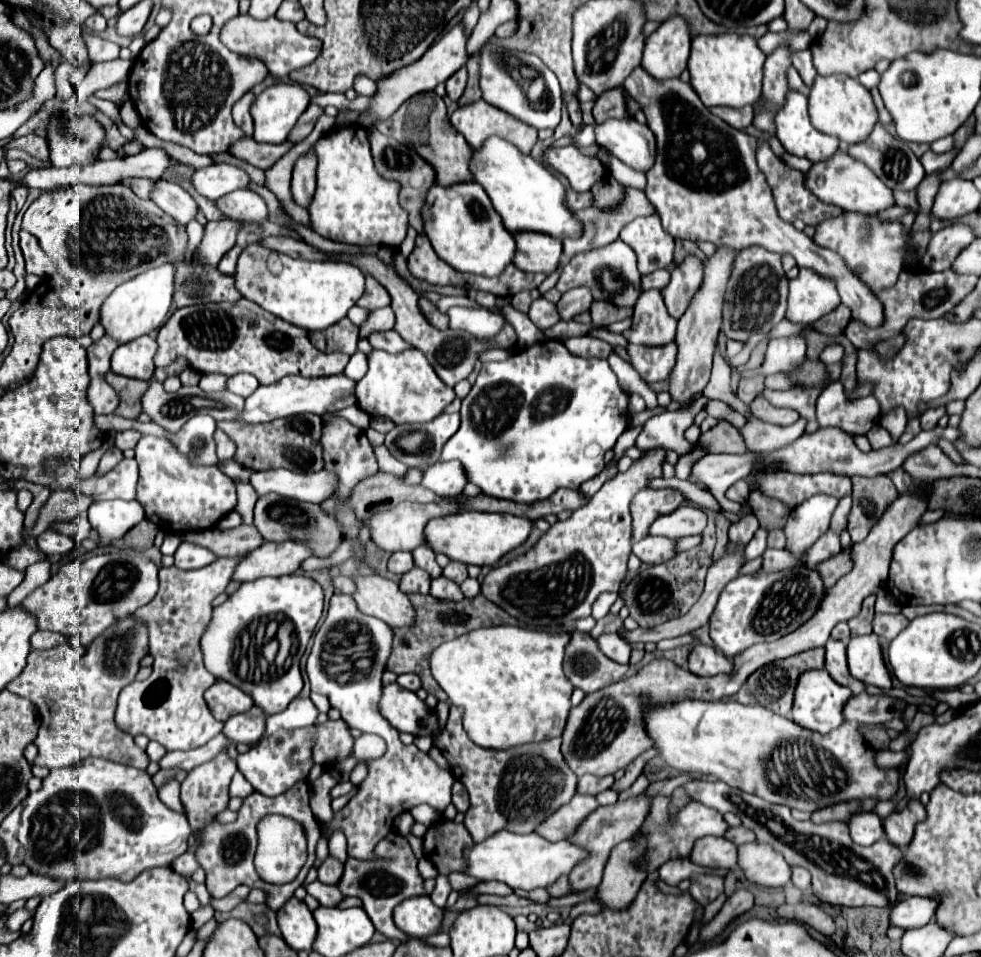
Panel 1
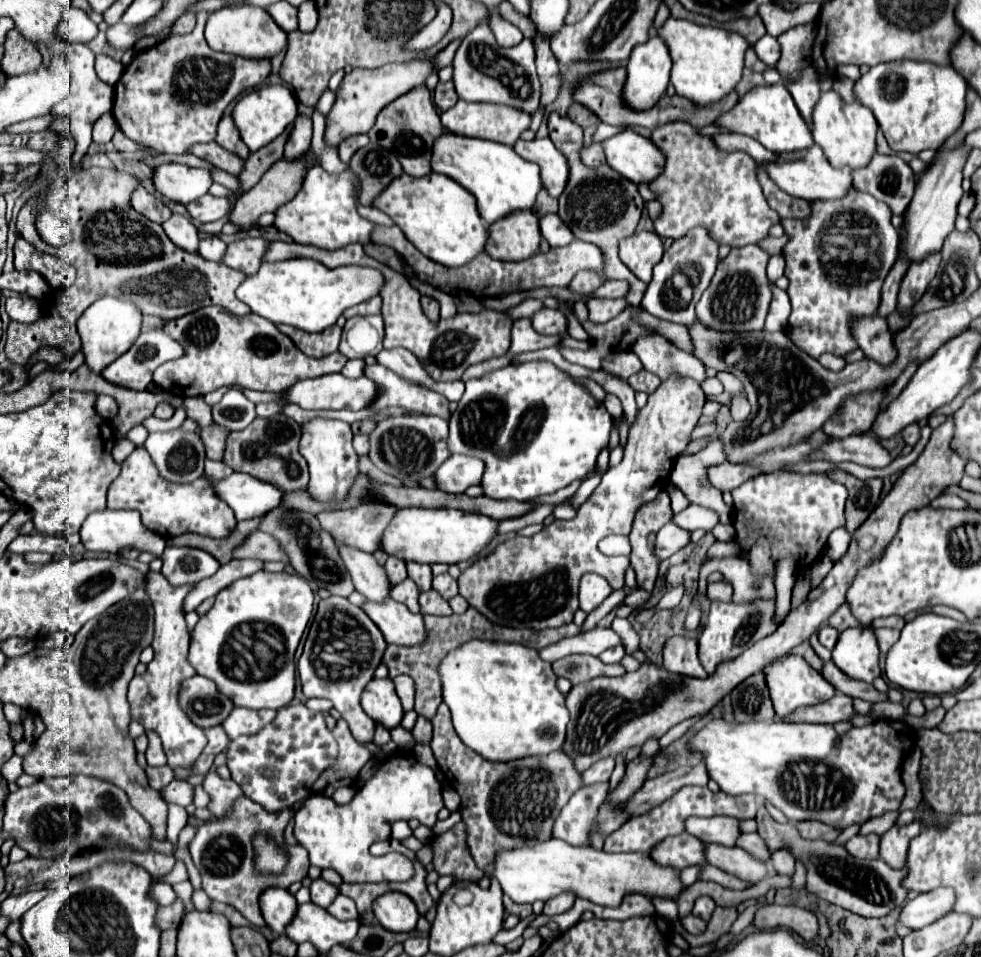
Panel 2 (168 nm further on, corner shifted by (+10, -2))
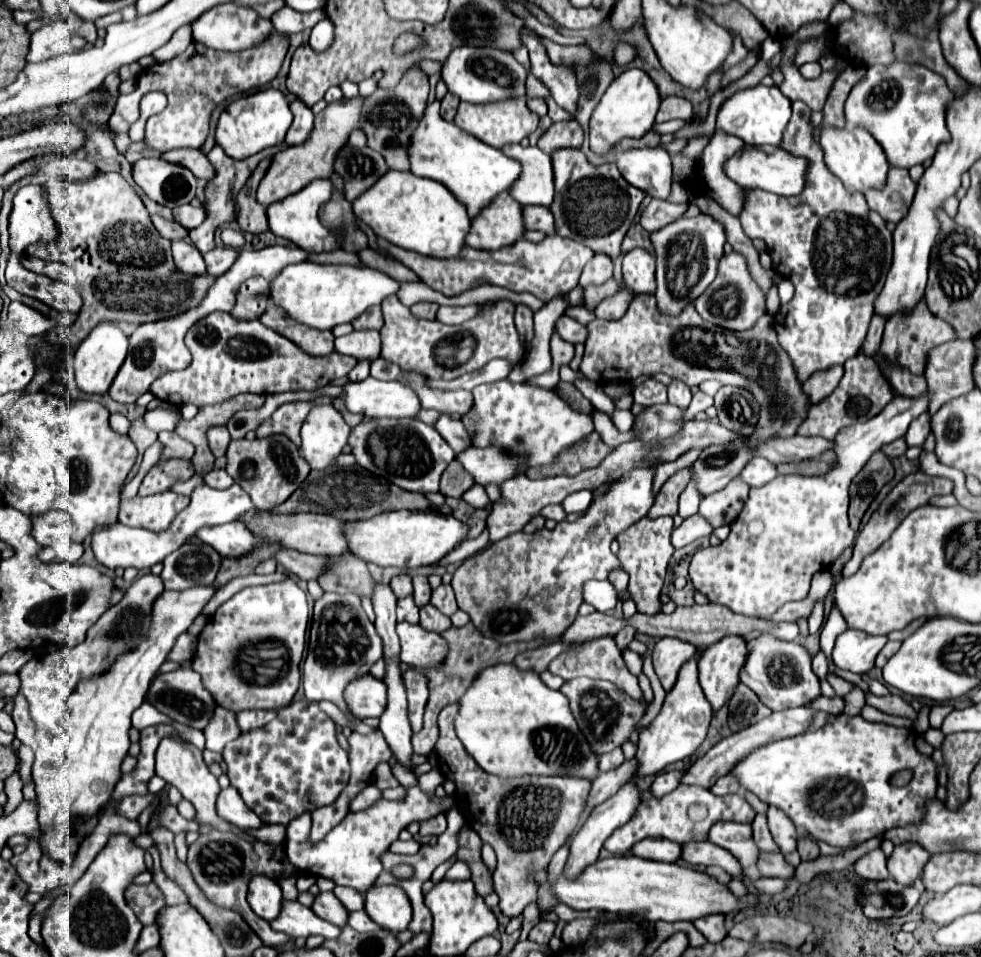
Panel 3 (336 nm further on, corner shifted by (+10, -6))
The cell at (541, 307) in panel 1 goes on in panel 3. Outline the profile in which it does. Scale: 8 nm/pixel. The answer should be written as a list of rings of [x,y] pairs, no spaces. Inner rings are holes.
[[[562,315],[556,323],[556,331],[560,333],[560,337],[572,345],[576,343],[584,343],[586,337],[588,337],[588,329],[584,325],[580,325],[576,319],[568,317],[568,315]]]

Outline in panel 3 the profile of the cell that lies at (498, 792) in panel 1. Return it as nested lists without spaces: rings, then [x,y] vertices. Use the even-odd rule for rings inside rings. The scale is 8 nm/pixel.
[[[452,703],[440,711],[440,739],[436,745],[440,771],[444,773],[444,777],[456,783],[456,793],[452,795],[452,799],[466,825],[472,825],[480,839],[492,845],[492,849],[496,851],[498,867],[494,871],[494,891],[500,897],[500,911],[512,919],[518,917],[526,905],[536,901],[538,881],[532,877],[532,873],[548,867],[552,855],[576,829],[580,815],[586,809],[590,781],[538,775],[502,779],[496,775],[488,775],[466,753],[464,745],[456,737],[456,715],[458,703]]]

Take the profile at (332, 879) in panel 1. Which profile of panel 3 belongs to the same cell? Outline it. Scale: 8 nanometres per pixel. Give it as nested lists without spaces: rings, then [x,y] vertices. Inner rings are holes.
[[[318,893],[316,901],[312,905],[312,911],[318,917],[338,925],[340,929],[344,929],[348,925],[348,909],[336,899],[334,893]]]

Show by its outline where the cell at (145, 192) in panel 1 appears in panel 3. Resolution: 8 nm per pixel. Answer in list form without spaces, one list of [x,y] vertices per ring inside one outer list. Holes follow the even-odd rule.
[[[154,215],[152,217],[152,223],[154,227],[158,229],[158,233],[164,237],[164,239],[186,239],[188,237],[188,229],[184,229],[182,225],[178,225],[176,221],[166,221],[162,219],[160,215]]]

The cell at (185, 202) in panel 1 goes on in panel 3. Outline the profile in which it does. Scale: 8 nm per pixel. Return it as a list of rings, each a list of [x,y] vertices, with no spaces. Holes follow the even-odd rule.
[[[172,241],[172,253],[174,253],[176,269],[180,273],[190,275],[190,277],[198,277],[206,273],[204,259],[194,245],[188,245],[186,241]]]

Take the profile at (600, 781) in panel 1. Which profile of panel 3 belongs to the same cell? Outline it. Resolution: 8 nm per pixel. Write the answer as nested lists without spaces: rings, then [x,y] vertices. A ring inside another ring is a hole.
[[[616,747],[616,749],[600,755],[600,771],[612,771],[618,765],[622,765],[622,761],[624,761],[624,753],[620,747]]]

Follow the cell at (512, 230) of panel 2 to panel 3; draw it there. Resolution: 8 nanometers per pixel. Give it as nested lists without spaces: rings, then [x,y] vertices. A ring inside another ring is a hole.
[[[498,193],[480,213],[472,219],[472,227],[466,235],[466,245],[476,249],[500,249],[504,245],[522,239],[522,205],[516,203],[508,193]]]

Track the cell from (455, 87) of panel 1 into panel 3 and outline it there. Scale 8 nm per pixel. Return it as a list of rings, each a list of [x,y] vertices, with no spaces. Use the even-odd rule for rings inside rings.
[[[446,93],[446,97],[442,99],[442,117],[446,119],[446,121],[454,121],[454,115],[456,115],[456,107],[458,107],[458,103],[460,103],[460,99],[456,97],[456,95],[452,95],[452,93]]]

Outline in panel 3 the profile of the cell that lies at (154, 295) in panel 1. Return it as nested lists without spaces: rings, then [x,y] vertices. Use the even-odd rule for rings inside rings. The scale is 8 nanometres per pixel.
[[[98,323],[90,335],[78,345],[76,357],[74,357],[74,373],[76,373],[76,385],[84,393],[106,393],[122,367],[128,353],[128,337],[112,323]]]

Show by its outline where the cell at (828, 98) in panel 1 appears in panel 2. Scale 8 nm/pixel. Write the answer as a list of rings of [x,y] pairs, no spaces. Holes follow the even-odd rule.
[[[824,91],[820,93],[820,99],[814,105],[812,111],[812,139],[818,147],[822,147],[824,155],[832,165],[836,167],[864,167],[868,165],[868,159],[872,159],[872,153],[876,151],[876,131],[878,123],[874,119],[874,113],[860,105],[860,103],[846,103],[836,91]]]

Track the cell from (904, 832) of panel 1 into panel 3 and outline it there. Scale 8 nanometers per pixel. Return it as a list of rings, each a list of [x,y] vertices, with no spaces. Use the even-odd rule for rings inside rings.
[[[916,843],[898,845],[892,853],[892,857],[888,859],[890,877],[904,887],[914,885],[916,879],[920,879],[922,869],[928,863],[928,859],[930,859],[930,855],[924,849],[920,849]]]

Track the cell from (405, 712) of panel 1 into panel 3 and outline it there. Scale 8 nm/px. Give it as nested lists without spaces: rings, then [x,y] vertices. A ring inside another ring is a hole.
[[[368,673],[348,683],[348,687],[344,689],[344,701],[350,713],[360,719],[380,717],[386,703],[386,685]]]

